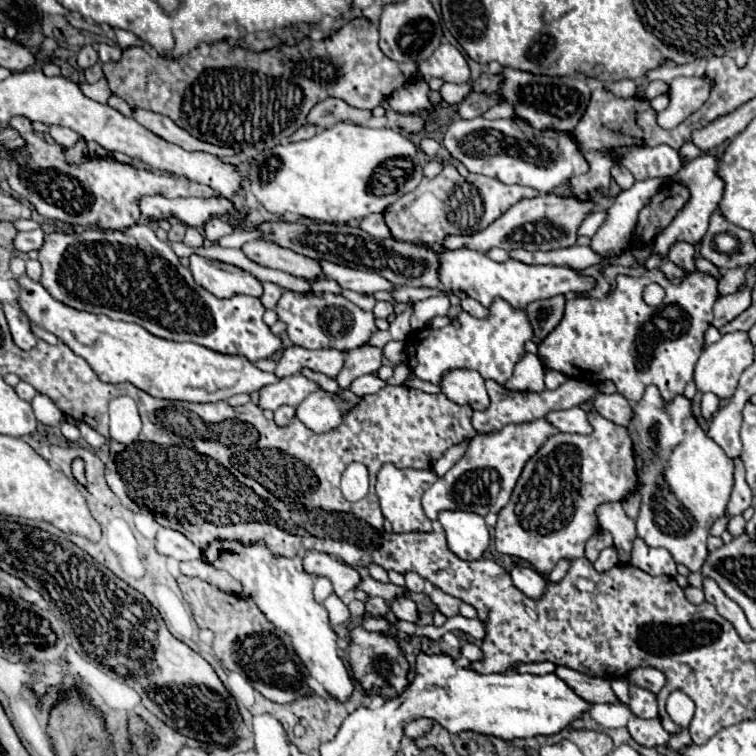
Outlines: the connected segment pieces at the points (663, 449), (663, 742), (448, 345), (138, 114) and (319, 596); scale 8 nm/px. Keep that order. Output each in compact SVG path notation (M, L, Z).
M649 386L643 400L637 406L637 412L627 426L629 436L635 444L637 474L639 474L639 494L641 510L637 516L637 536L649 546L661 546L671 552L675 562L685 564L691 572L699 572L705 564L707 536L713 522L725 514L729 494L733 488L733 460L699 428L697 420L691 416L691 402L685 396L677 396L671 404L665 404L655 386Z
M631 716L629 724L627 724L627 730L629 730L631 738L641 746L655 746L655 748L657 746L667 746L669 738L671 738L671 734L661 728L659 718L643 720L643 718Z
M495 300L489 312L491 314L485 320L477 320L467 312L461 312L459 318L449 322L445 328L423 328L415 332L407 342L409 350L415 352L413 358L409 358L411 372L425 382L439 384L445 372L471 368L483 378L505 384L513 374L515 364L525 356L525 342L533 338L533 328L529 328L529 320L523 310L515 310L503 300Z
M135 108L133 110L133 118L145 126L147 130L151 130L153 134L157 134L159 138L171 142L171 144L177 144L181 148L185 148L187 152L209 152L213 156L233 156L237 154L237 150L233 148L223 148L223 146L213 146L213 144L207 144L207 142L201 142L197 138L193 138L189 132L185 132L183 128L179 128L171 118L167 116L161 116L161 114L155 114L155 112L149 112L149 110L141 110L141 108Z
M319 576L317 580L315 580L315 588L313 588L313 594L315 594L315 600L321 604L329 594L333 592L333 586L329 584L329 580L327 578L323 578L323 576Z

